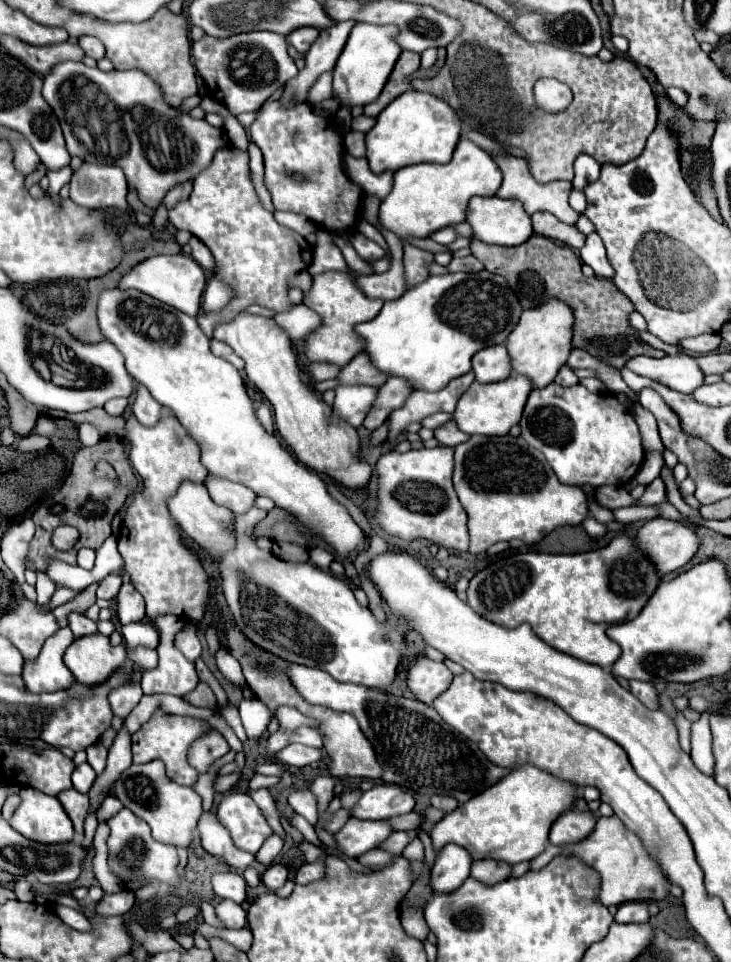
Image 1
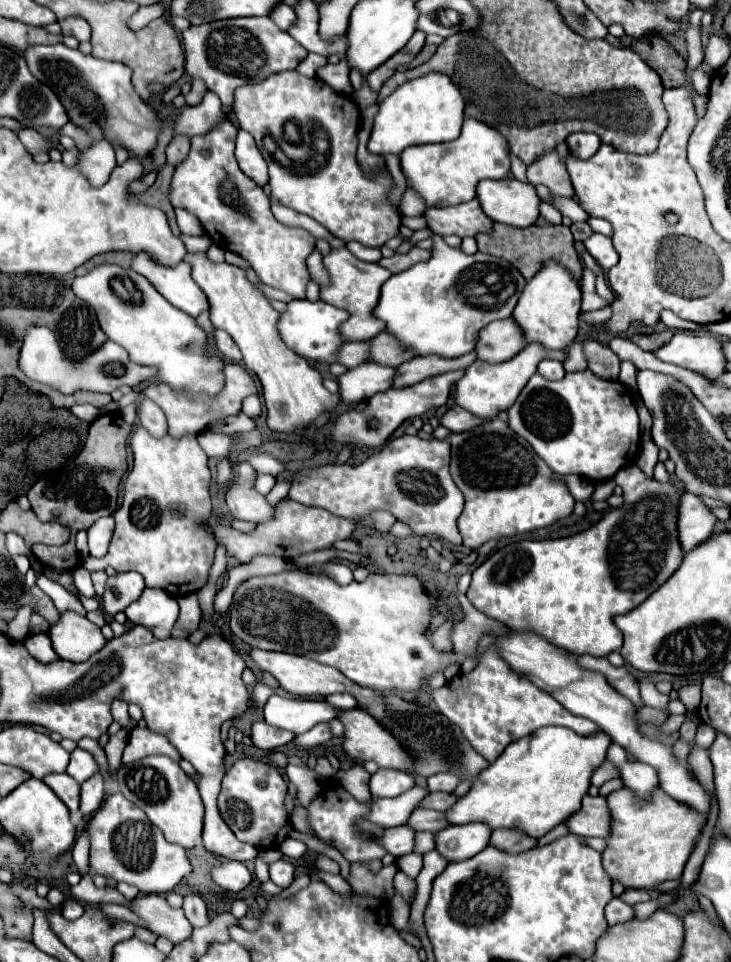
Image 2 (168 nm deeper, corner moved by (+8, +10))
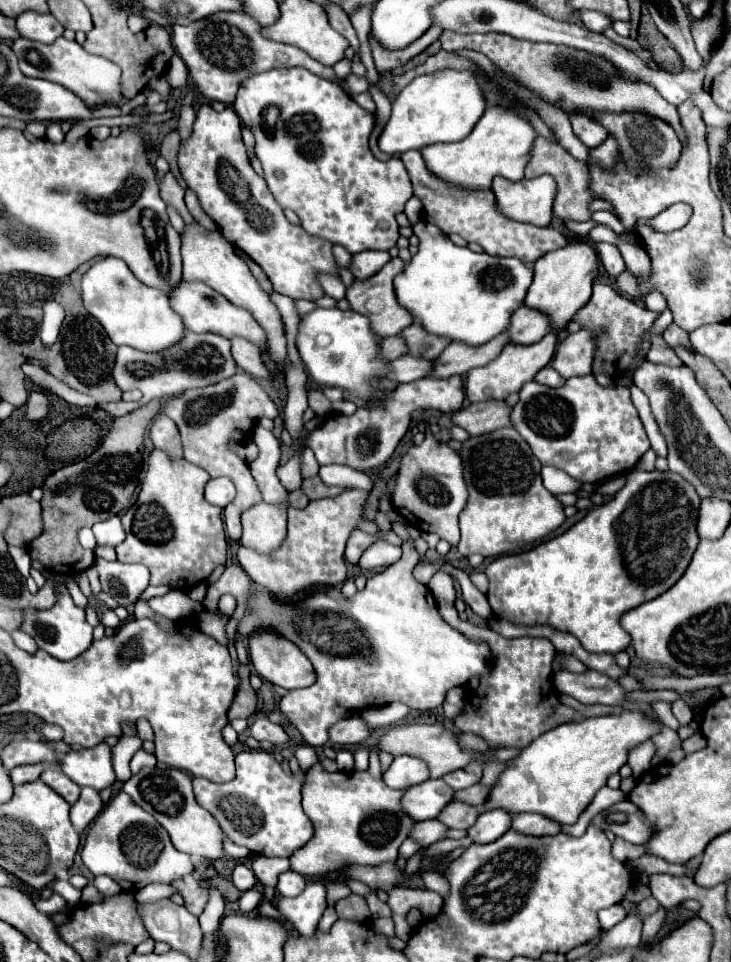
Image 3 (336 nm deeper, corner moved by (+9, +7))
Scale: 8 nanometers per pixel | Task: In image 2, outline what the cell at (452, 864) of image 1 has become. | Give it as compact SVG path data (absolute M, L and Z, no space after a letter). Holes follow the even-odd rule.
M484 822L448 826L436 834L436 850L448 860L462 860L482 852L490 844L492 828Z

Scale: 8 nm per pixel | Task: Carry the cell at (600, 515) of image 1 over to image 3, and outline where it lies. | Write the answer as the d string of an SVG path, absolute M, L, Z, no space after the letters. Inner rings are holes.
M543 467L543 485L553 493L553 495L563 495L563 493L577 493L581 489L581 483L569 477L565 471L557 467Z

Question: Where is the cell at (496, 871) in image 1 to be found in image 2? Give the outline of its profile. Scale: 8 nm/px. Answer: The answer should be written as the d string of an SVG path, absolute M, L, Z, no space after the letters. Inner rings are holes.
M496 828L492 832L490 844L498 846L500 850L506 850L506 852L524 852L524 850L534 848L538 844L538 838L530 838L522 830L512 830L512 828L500 830L500 828Z

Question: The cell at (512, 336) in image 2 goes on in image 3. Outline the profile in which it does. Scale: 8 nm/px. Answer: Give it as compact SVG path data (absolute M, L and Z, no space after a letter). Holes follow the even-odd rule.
M519 307L509 323L509 343L513 345L529 345L541 341L551 331L549 319L543 313L537 313L527 307Z

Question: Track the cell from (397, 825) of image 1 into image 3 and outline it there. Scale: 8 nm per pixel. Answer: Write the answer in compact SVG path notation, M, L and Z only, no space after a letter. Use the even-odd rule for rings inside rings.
M473 785L469 789L463 789L463 791L457 791L453 795L453 801L465 801L467 805L473 805L473 807L479 807L485 803L485 797L489 793L489 787L485 785Z

